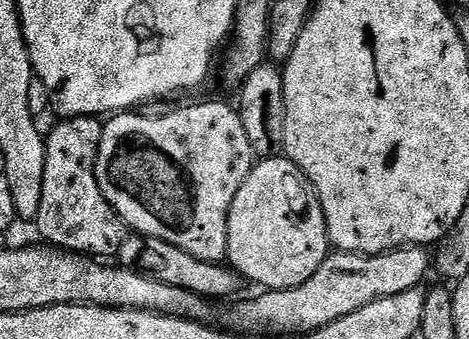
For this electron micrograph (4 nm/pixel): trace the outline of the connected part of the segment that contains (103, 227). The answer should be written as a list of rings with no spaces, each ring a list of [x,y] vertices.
[[[71,116],[61,119],[46,136],[44,194],[36,227],[47,245],[87,258],[117,257],[128,229],[116,210],[104,198],[94,173],[102,141],[101,119],[93,116]]]

